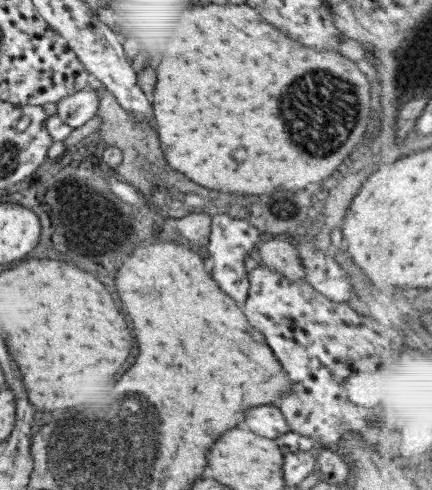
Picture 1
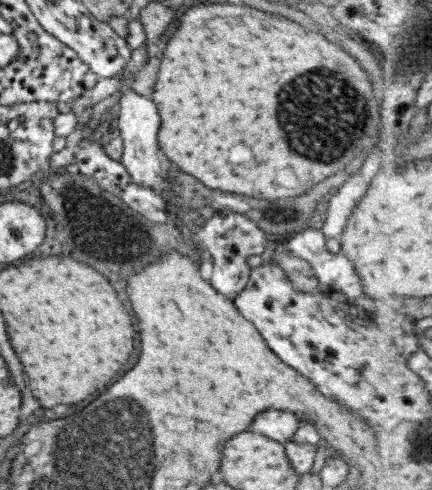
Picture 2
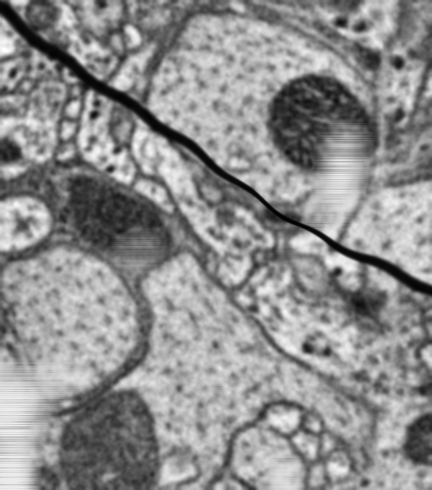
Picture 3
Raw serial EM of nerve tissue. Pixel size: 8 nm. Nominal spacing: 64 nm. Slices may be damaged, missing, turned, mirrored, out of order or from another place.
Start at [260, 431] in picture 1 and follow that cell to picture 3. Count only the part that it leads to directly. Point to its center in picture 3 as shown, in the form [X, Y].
[285, 419]

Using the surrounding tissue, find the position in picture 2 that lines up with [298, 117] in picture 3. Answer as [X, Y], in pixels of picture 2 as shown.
[302, 110]

